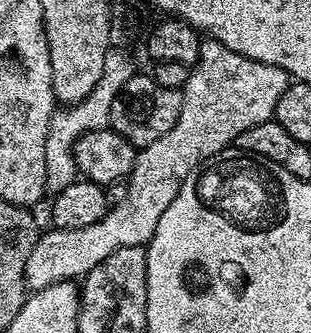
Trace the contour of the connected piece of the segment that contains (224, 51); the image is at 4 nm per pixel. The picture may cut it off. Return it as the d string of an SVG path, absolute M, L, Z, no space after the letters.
M205 38L200 45L200 55L195 63L191 64L188 72L188 80L182 89L184 100L182 109L178 113L178 121L174 121L174 129L163 137L158 137L150 145L139 148L134 161L134 169L127 177L128 192L126 201L109 206L108 211L94 225L88 225L86 229L48 229L41 234L40 239L30 249L30 257L26 259L26 281L32 291L41 291L55 283L76 281L88 275L94 265L106 261L110 253L118 253L118 249L127 247L144 247L154 237L154 229L158 229L158 221L170 201L178 197L178 189L186 181L189 173L199 163L205 163L220 152L229 150L235 144L238 133L246 133L246 129L254 129L254 125L262 125L269 122L275 116L278 97L286 93L290 82L290 76L278 65L266 65L262 61L254 61L226 45L222 45L217 39Z

